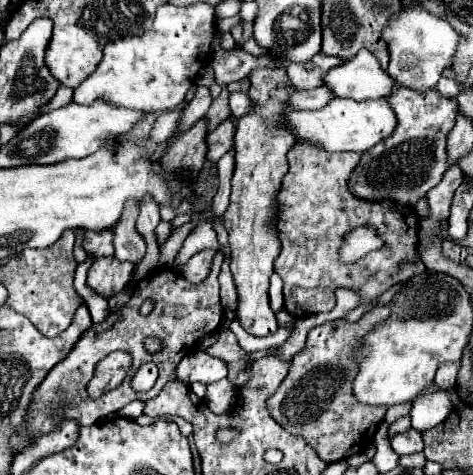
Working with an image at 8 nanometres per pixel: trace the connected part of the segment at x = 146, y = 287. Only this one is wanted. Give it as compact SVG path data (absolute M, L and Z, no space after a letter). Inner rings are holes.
M216 252L210 274L202 284L190 284L180 274L174 274L170 270L156 272L154 276L148 276L136 284L132 298L128 300L128 304L122 310L112 312L100 324L92 324L84 332L84 336L74 344L68 358L58 362L48 372L48 376L42 380L42 384L34 390L34 396L26 410L26 424L22 424L22 428L26 428L26 436L30 436L30 444L34 444L34 440L38 440L38 436L44 436L46 432L52 432L54 428L58 428L58 424L62 424L64 420L76 420L80 426L92 426L98 418L104 418L104 416L124 408L132 400L146 402L146 400L152 400L154 396L158 396L158 392L162 390L164 384L172 380L176 362L182 360L182 356L186 356L186 352L194 352L200 338L204 338L206 334L212 334L222 322L222 304L220 304L220 294L218 294L220 292L218 290L220 266L222 266L222 252ZM146 300L152 300L154 308L148 316L142 316L140 306ZM146 338L158 338L162 342L162 350L148 352L144 348ZM116 350L124 350L124 352L132 354L132 366L130 366L132 372L144 362L156 364L159 376L150 392L134 394L130 388L130 376L128 376L118 388L106 390L100 398L92 398L88 394L88 382L94 378L96 364Z

